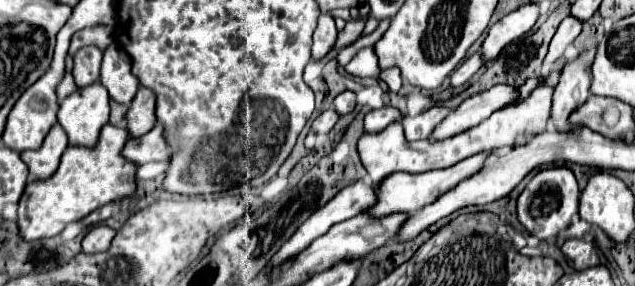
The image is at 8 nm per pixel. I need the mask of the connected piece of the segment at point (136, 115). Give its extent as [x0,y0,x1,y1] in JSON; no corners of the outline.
[127,86,157,138]

